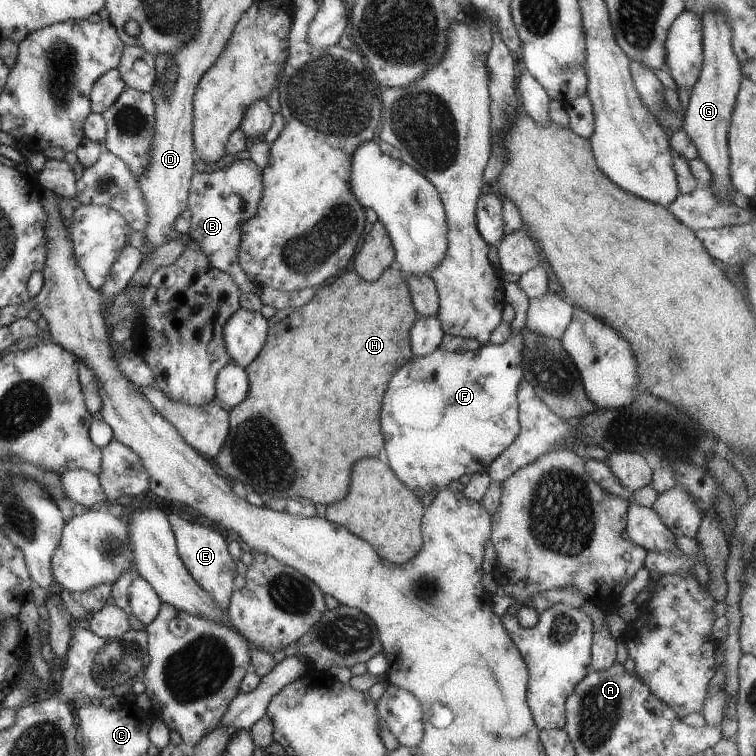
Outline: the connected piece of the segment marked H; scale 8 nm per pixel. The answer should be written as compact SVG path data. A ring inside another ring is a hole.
M387 266L377 280L365 281L355 271L344 272L331 281L331 284L323 286L305 306L301 308L285 307L277 309L275 313L268 318L269 330L265 338L265 344L257 353L257 356L244 367L248 376L247 396L234 407L231 407L229 414L229 432L225 436L223 446L219 454L212 460L213 465L223 470L229 478L245 484L250 489L250 497L259 504L265 504L270 498L275 499L296 499L307 498L313 504L323 504L327 506L332 502L341 500L347 493L349 484L349 466L359 460L361 456L377 457L381 448L383 448L383 438L379 432L379 404L383 390L389 382L389 378L397 372L405 360L412 357L410 349L409 330L416 319L416 311L411 302L411 294L405 282L405 275L395 268ZM295 314L299 316L299 324L291 324L289 316Z

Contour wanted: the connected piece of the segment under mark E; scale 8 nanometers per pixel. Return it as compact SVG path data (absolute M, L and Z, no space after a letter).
M175 512L166 514L169 526L175 537L176 550L185 570L197 582L199 588L217 604L217 608L225 610L233 592L232 580L236 575L235 561L231 558L225 540L213 528L183 520Z

